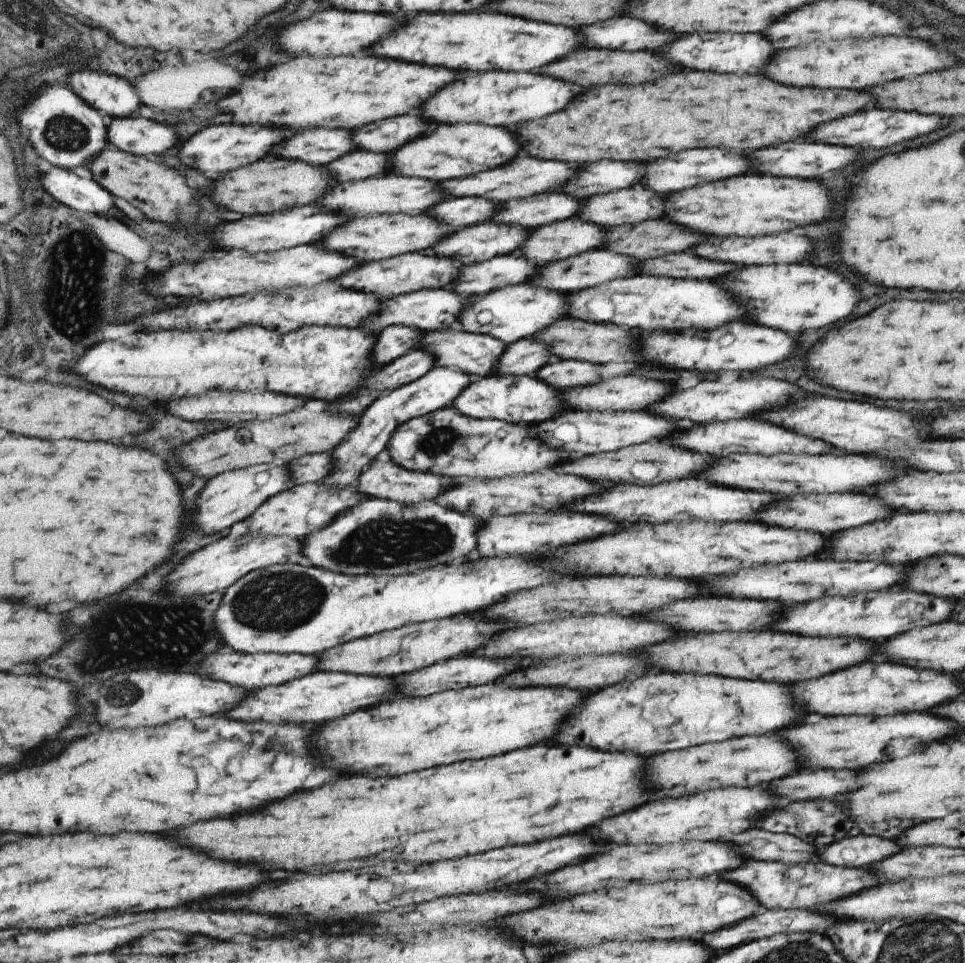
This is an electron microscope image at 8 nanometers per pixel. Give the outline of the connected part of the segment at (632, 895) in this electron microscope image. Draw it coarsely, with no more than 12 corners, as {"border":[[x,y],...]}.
{"border":[[718,878],[629,884],[499,920],[527,942],[697,940],[759,908]]}

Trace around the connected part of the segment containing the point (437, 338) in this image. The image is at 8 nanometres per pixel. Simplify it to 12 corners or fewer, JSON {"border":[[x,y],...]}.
{"border":[[451,325],[421,331],[413,350],[433,367],[479,379],[491,375],[503,348],[492,336]]}

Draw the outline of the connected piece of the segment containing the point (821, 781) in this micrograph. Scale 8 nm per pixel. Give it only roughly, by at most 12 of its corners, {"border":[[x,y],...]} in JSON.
{"border":[[799,770],[771,792],[789,800],[853,790],[855,770]]}

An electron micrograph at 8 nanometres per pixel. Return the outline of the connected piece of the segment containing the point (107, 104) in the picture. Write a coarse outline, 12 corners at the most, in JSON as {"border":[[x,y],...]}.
{"border":[[69,70],[66,87],[102,117],[137,117],[125,78]]}

